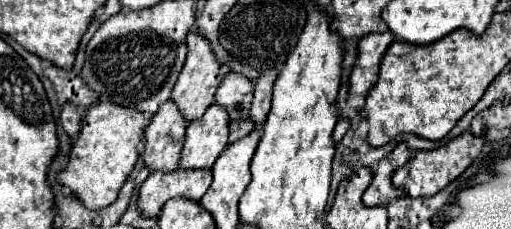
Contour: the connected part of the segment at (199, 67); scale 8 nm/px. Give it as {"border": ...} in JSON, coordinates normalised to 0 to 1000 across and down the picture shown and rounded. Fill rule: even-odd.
{"border":[[[374,135],[366,153],[366,214],[370,214],[370,231],[366,231],[362,284],[354,301],[354,328],[335,397],[335,441],[350,467],[354,502],[374,537],[374,528],[389,520],[405,485],[405,467],[417,450],[417,415],[432,362],[432,328],[429,328],[429,275],[421,258],[421,240],[413,231],[405,170],[389,162],[389,144]]]}

